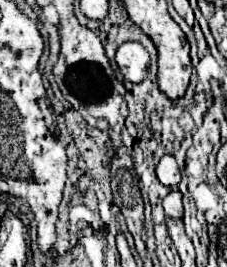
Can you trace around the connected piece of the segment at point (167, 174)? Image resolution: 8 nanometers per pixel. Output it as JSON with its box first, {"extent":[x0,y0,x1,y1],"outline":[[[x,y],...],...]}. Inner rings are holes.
{"extent":[157,155,181,187],"outline":[[[163,155],[157,165],[157,177],[165,187],[175,187],[181,181],[181,169],[173,155]]]}

